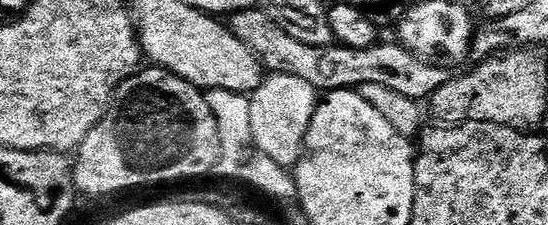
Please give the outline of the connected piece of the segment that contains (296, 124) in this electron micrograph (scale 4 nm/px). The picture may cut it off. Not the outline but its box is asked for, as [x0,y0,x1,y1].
[250,74,318,169]

